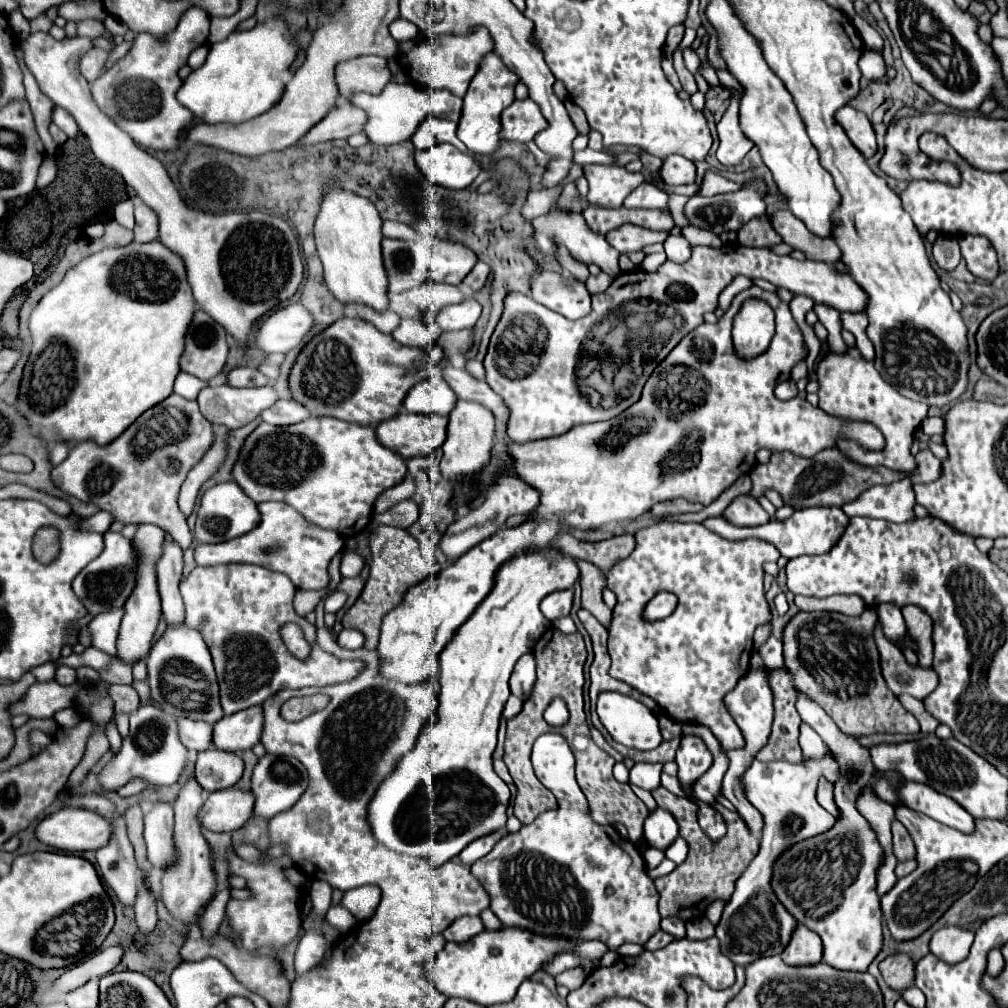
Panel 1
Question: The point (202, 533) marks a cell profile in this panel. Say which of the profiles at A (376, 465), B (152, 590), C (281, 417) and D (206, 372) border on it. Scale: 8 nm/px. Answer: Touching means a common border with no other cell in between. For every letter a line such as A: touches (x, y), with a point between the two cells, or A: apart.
A: touches (246, 493)
B: apart
C: apart
D: apart

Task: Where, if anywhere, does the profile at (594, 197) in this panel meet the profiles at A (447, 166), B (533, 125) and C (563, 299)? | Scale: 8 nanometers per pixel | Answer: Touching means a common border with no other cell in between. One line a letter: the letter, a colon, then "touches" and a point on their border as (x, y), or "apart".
A: apart
B: apart
C: apart

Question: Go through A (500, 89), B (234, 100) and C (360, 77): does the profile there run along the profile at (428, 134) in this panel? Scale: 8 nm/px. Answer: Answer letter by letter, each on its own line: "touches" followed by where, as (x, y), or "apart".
A: touches (460, 139)
B: apart
C: apart

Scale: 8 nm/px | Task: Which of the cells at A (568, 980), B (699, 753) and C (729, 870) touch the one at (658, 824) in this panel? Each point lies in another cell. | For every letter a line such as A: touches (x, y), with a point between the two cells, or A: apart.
A: apart
B: apart
C: touches (672, 817)

